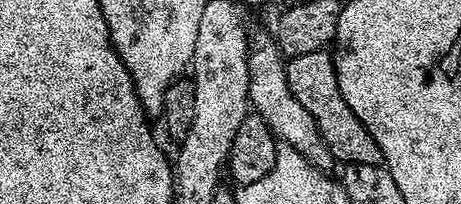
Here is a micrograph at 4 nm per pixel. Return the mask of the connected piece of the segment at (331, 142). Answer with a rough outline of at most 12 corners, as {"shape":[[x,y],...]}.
{"shape":[[327,49],[288,58],[294,100],[340,164],[384,161]]}

